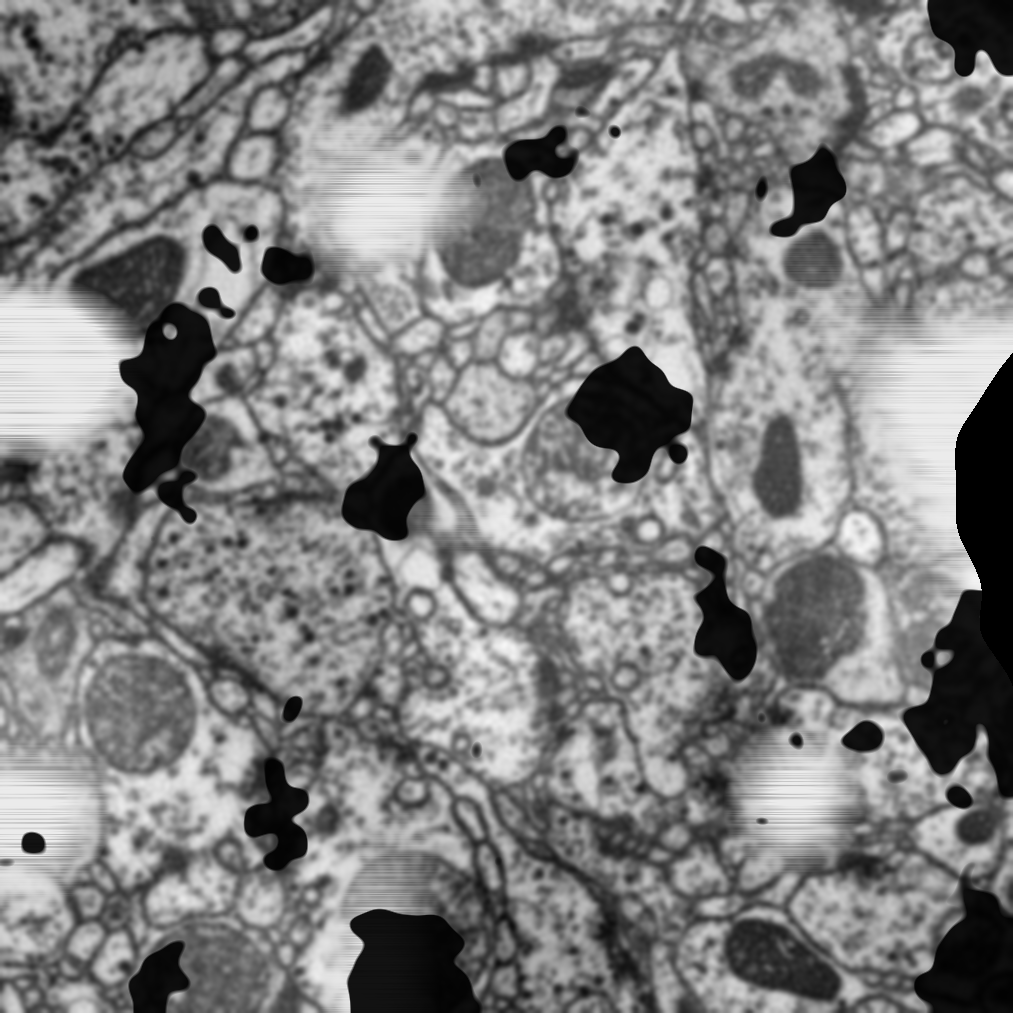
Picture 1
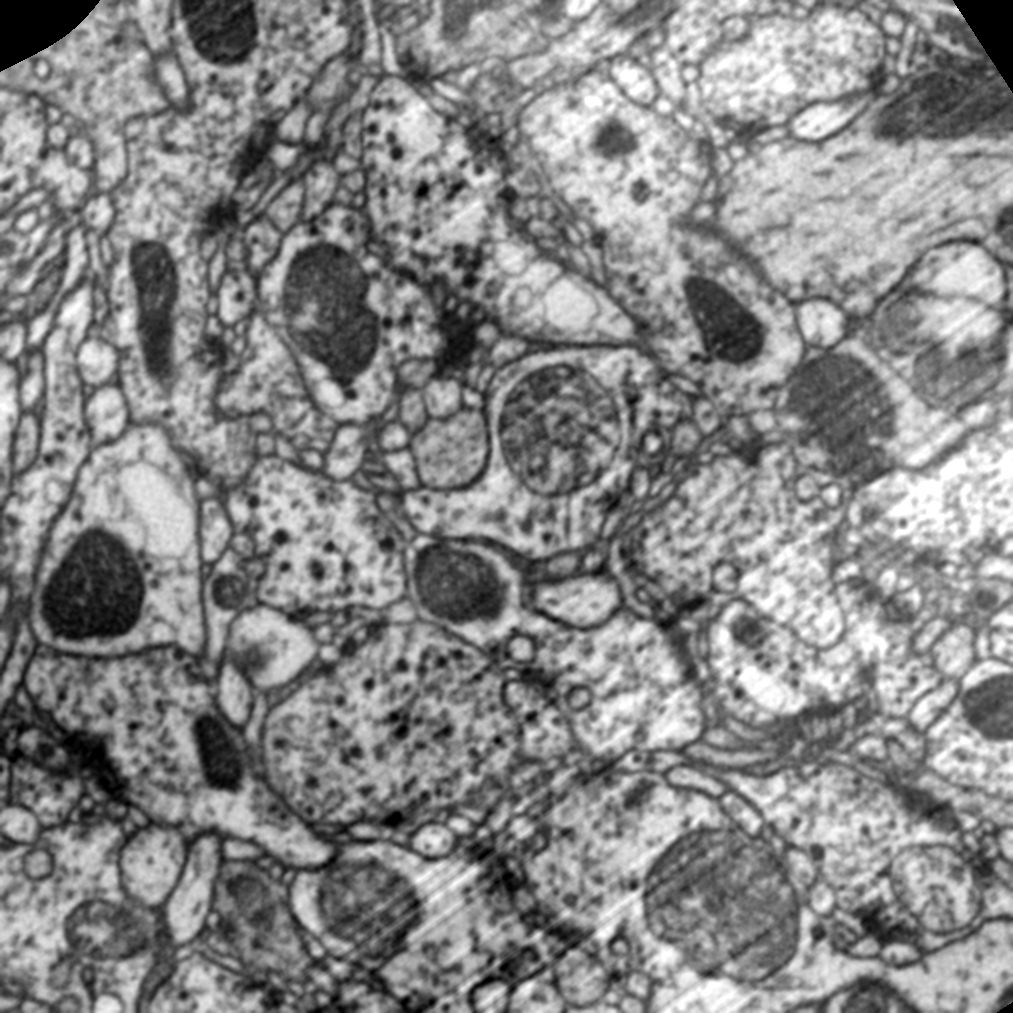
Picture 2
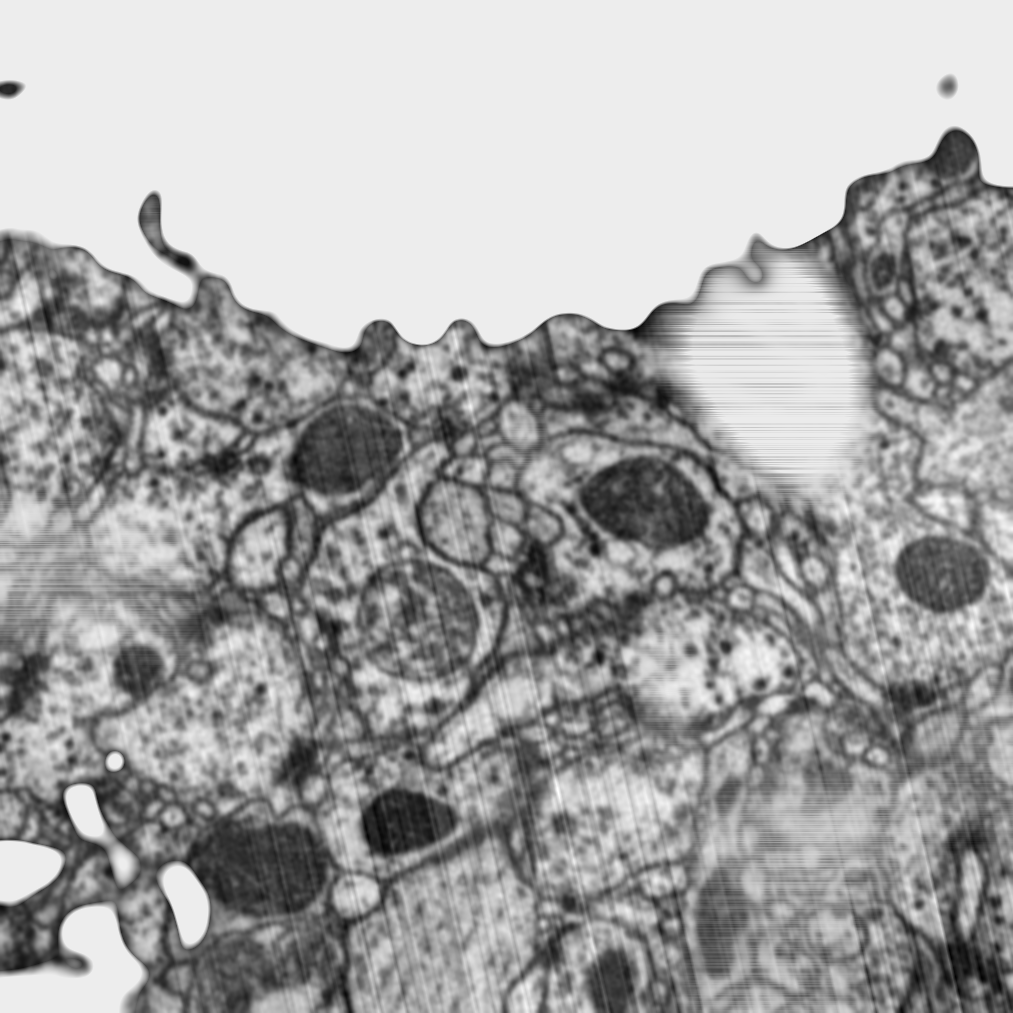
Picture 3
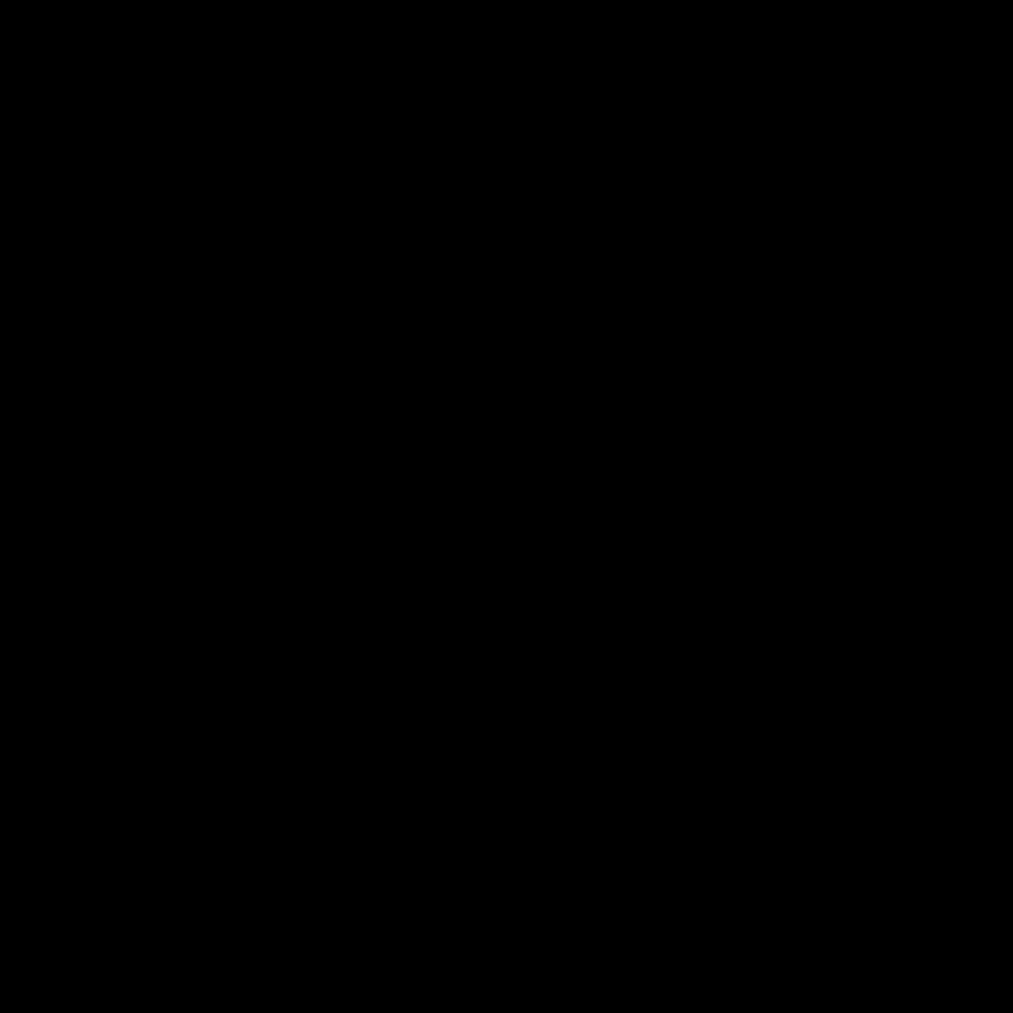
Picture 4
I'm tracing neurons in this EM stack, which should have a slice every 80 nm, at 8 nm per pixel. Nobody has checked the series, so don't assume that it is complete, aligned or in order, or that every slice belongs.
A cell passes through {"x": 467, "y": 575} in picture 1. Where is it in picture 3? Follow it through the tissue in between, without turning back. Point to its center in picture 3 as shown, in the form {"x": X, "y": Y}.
{"x": 257, "y": 551}

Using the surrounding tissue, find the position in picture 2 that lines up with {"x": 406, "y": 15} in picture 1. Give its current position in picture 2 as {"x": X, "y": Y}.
{"x": 141, "y": 195}

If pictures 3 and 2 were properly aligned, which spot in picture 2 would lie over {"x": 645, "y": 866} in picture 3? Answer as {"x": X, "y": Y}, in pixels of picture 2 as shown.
{"x": 631, "y": 104}

